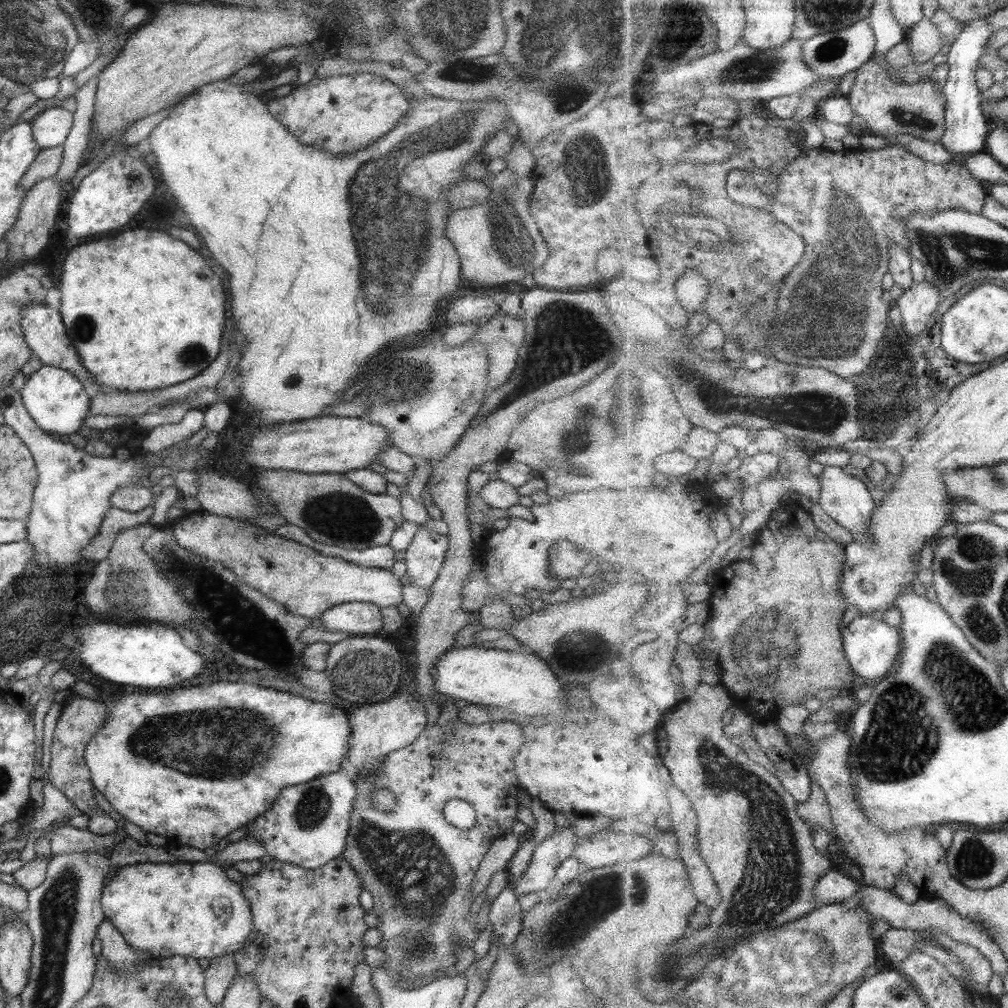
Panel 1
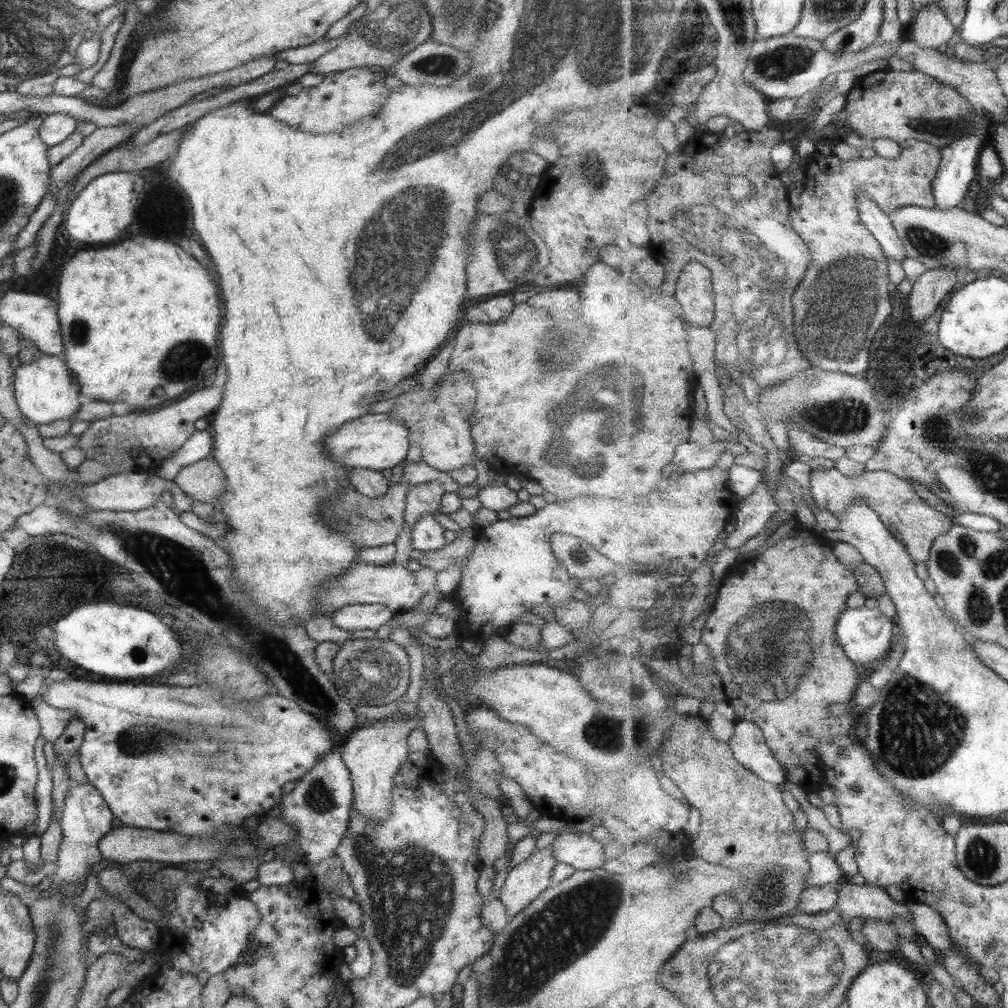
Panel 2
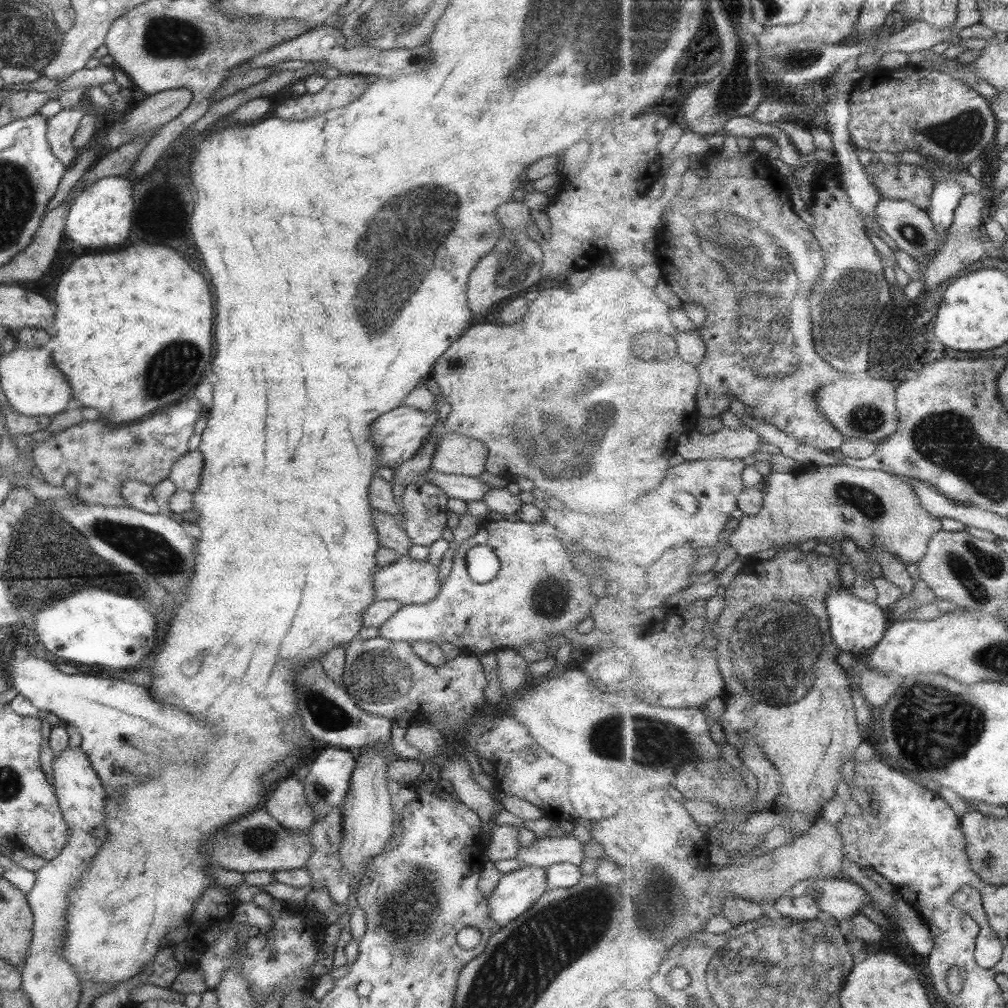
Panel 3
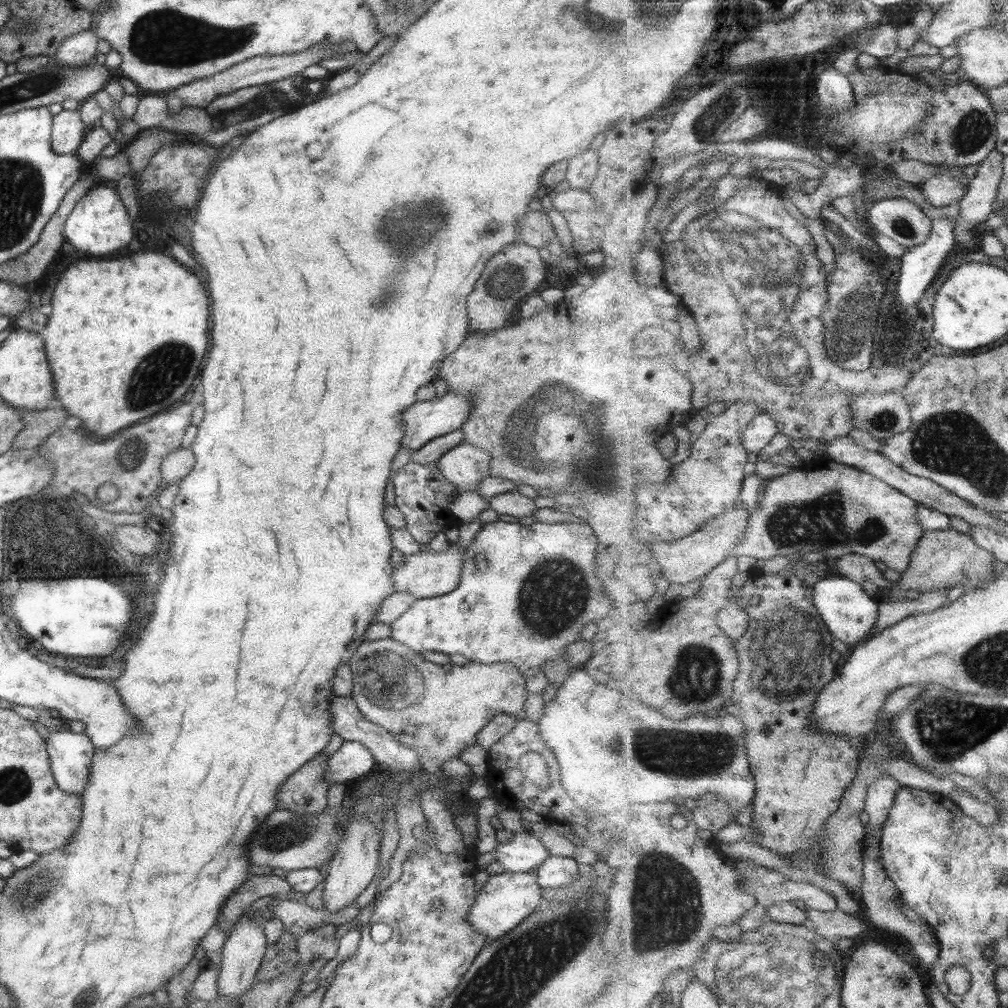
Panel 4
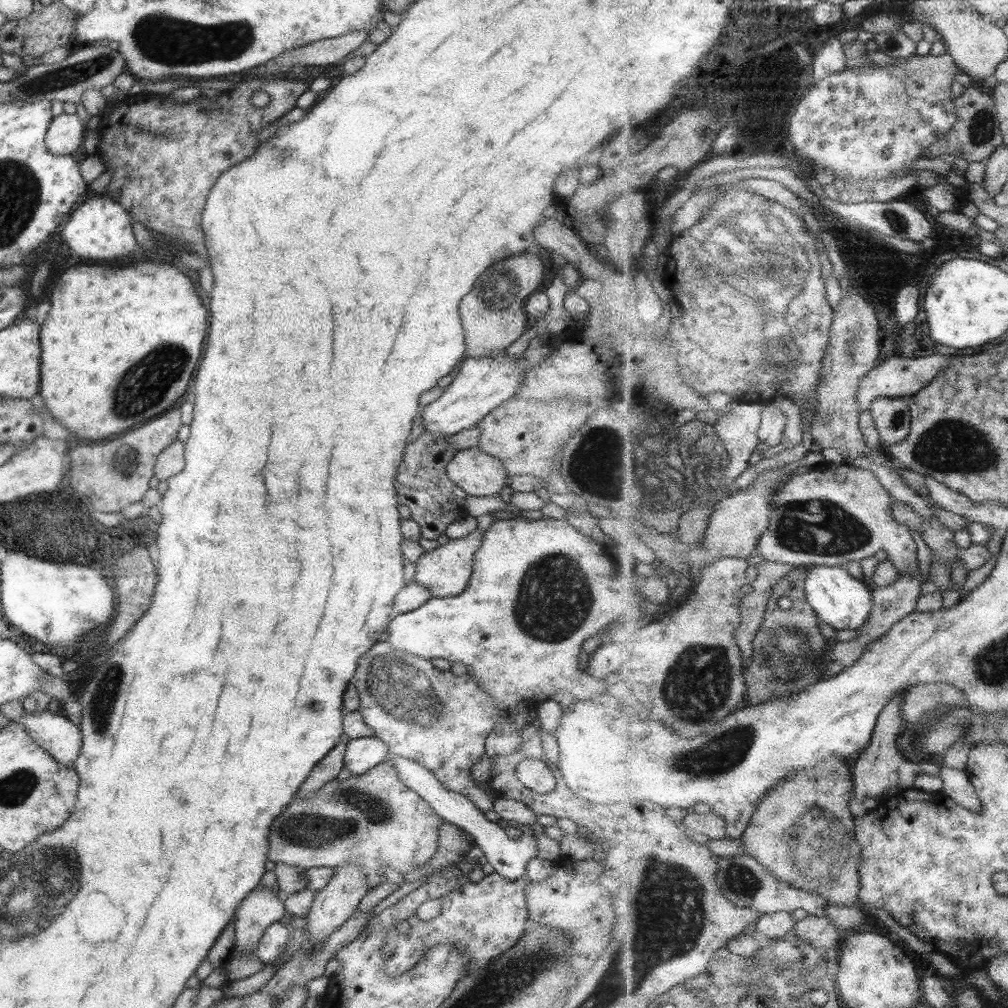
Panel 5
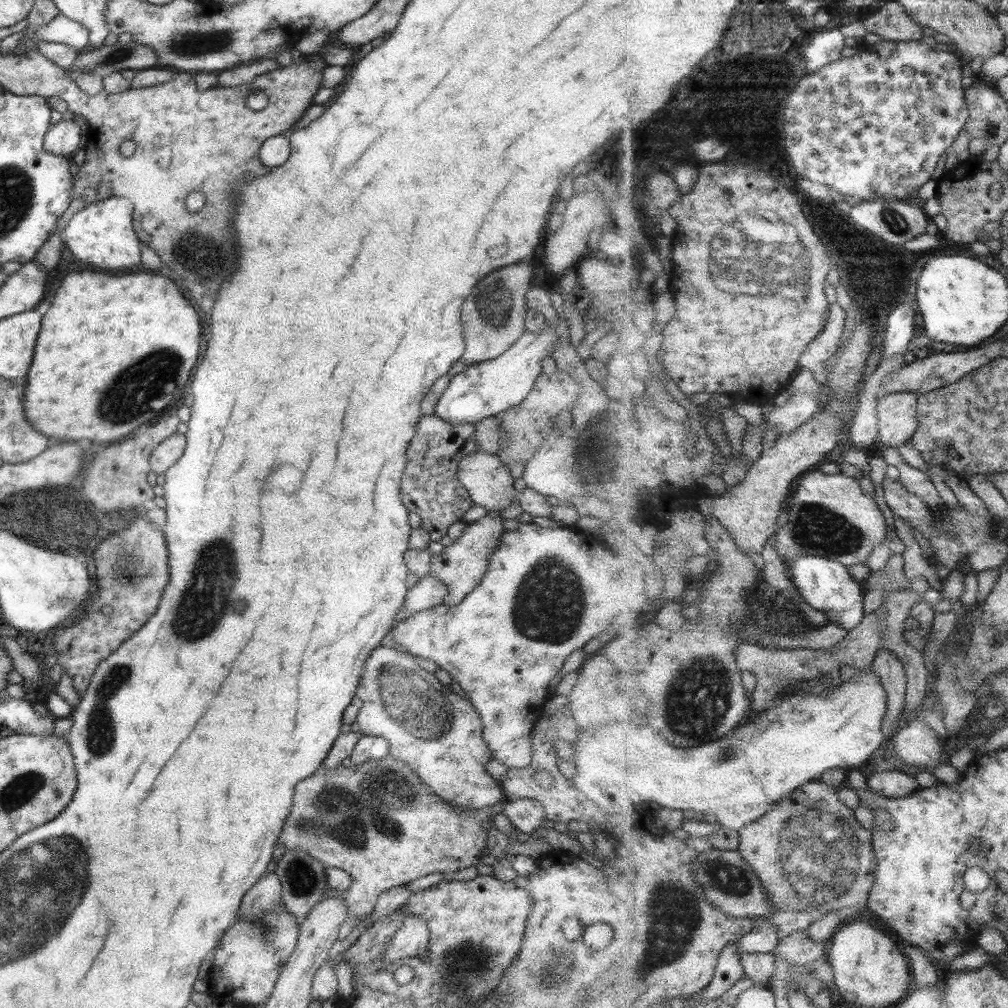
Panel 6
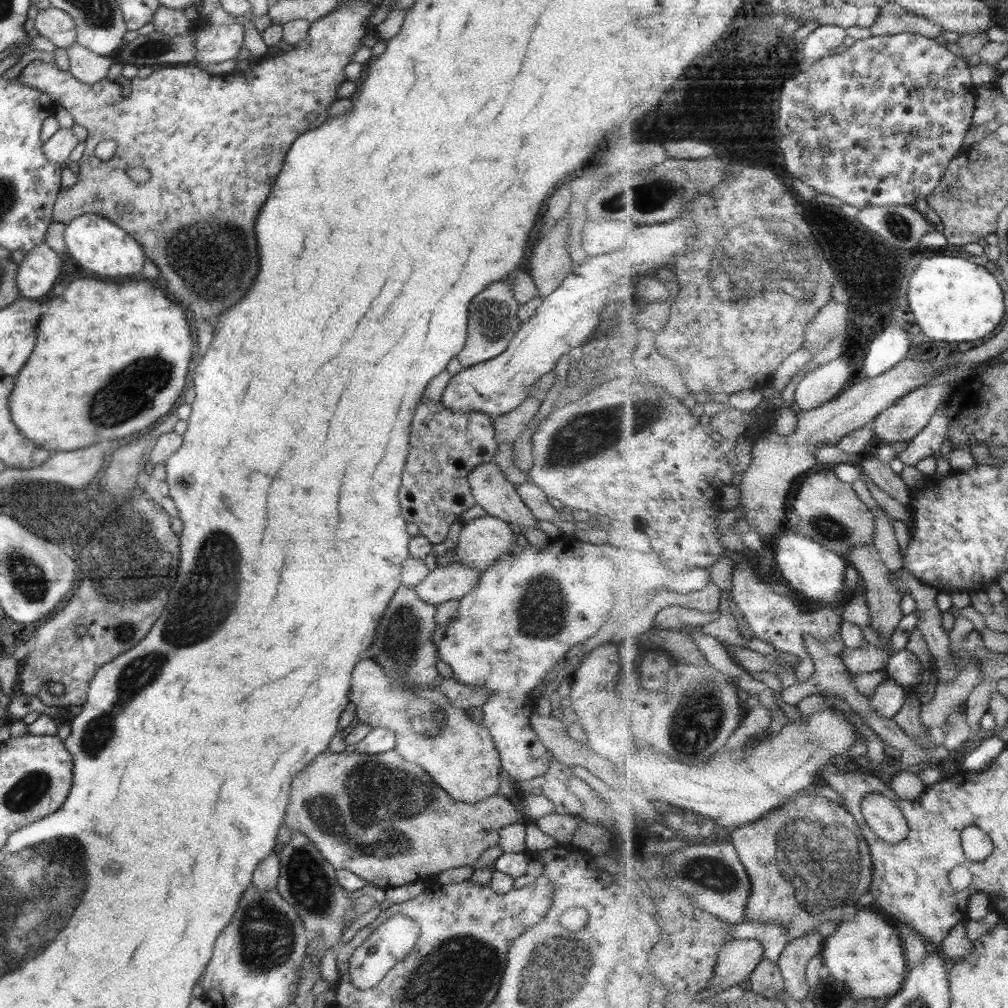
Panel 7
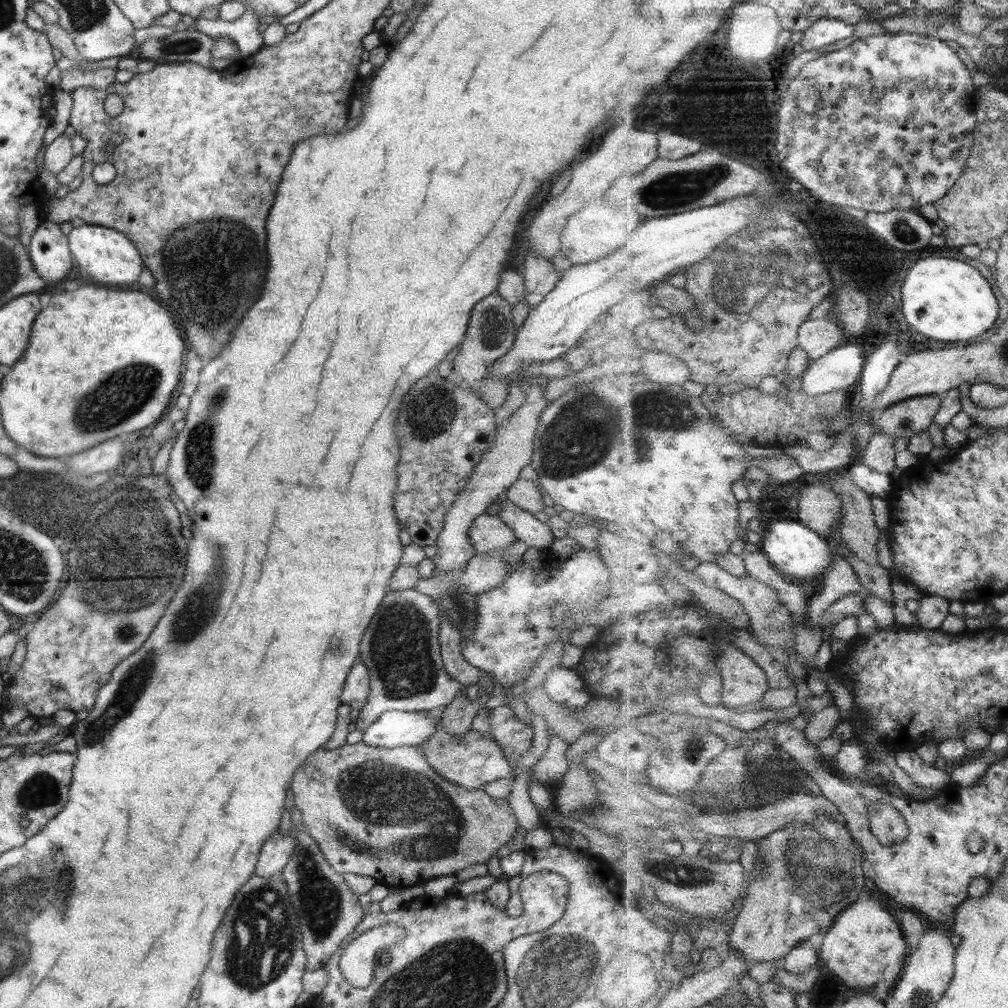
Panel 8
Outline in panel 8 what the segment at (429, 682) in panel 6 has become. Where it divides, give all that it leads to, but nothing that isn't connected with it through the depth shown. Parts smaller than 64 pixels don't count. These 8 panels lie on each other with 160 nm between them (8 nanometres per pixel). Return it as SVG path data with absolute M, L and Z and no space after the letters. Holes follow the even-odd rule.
M360 660L355 661L344 680L342 693L340 694L341 704L358 711L363 708L370 689L369 681L367 667ZM435 716L435 719L436 723L430 737L416 744L416 747L423 753L425 762L441 778L470 791L479 791L483 784L499 778L514 778L500 746L493 739L488 739L471 728L458 737L452 737L444 729L439 717Z

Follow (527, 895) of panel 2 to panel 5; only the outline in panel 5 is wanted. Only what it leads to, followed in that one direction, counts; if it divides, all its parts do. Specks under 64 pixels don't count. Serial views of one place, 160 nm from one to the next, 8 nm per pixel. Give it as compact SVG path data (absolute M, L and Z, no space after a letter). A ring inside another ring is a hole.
M493 872L490 874L485 875L479 882L466 882L465 884L462 884L459 888L456 888L455 890L453 890L453 892L449 892L449 894L446 894L445 896L442 896L440 901L441 901L441 910L439 915L436 915L434 918L429 919L428 921L421 921L420 919L417 919L417 917L414 915L411 918L407 918L406 920L401 920L402 921L406 921L409 924L409 931L407 931L407 933L405 933L405 935L403 935L403 933L398 933L397 931L395 931L395 926L391 926L390 930L388 930L386 932L386 941L381 945L380 951L382 952L382 955L384 956L384 963L382 966L382 969L388 974L391 975L392 977L396 977L397 975L401 974L404 970L407 970L410 966L413 966L416 963L416 960L418 959L420 953L429 950L432 946L435 946L436 944L439 943L449 943L452 947L455 947L456 949L459 949L460 951L465 951L466 954L469 954L469 956L467 956L467 958L469 958L469 964L466 964L467 968L469 968L469 970L477 970L477 968L481 968L481 966L485 966L485 964L487 964L487 962L489 962L489 960L491 960L491 958L495 958L495 956L497 956L497 954L501 954L501 952L503 952L503 950L507 950L507 948L509 948L509 946L513 946L513 944L515 944L515 941L523 934L523 932L525 931L525 929L528 928L528 921L527 921L527 915L528 915L528 908L526 907L526 898L525 898L525 887L528 885L529 880L527 879L526 876L523 876L521 878L518 878L517 880L507 880L506 878L503 878L502 876L499 876L497 873Z

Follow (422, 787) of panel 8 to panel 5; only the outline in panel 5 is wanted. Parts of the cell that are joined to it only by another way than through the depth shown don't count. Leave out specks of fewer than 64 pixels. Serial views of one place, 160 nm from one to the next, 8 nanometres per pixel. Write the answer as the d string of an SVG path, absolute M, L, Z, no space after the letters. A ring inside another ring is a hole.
M387 762L379 763L377 766L370 768L367 772L359 775L351 775L344 780L330 780L329 783L321 786L321 789L313 791L313 793L303 796L302 798L295 797L291 800L290 804L283 807L283 810L271 821L269 832L267 835L267 854L266 860L271 862L282 862L283 864L295 866L298 865L303 869L311 867L329 867L336 869L343 866L345 863L353 863L357 865L365 875L368 890L375 888L378 884L383 884L384 880L380 876L380 868L388 866L397 869L401 874L409 872L415 868L421 868L436 851L437 848L437 829L440 822L443 821L439 818L417 794L411 792L404 784L400 783L397 778L396 772L392 766Z

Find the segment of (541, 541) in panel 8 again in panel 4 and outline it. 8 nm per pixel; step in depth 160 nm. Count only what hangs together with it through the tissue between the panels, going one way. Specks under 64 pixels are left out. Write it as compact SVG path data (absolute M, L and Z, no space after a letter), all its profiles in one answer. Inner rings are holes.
M460 441L436 460L436 467L457 490L474 490L478 482L487 476L490 454L482 448Z

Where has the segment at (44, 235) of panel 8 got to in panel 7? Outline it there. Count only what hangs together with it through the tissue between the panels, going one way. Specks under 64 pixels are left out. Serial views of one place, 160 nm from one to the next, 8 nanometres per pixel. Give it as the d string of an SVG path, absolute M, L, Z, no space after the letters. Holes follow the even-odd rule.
M44 241L24 253L15 275L16 299L39 301L41 296L45 296L65 262L63 258L57 256Z

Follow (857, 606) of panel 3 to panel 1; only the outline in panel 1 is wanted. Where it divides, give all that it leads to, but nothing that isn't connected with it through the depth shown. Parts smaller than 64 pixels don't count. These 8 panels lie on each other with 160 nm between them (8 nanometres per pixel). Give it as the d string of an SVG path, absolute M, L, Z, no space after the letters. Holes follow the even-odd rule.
M857 616L842 629L844 650L852 665L852 671L861 682L875 682L889 676L895 670L895 664L900 662L901 636L897 627L877 620L875 616Z

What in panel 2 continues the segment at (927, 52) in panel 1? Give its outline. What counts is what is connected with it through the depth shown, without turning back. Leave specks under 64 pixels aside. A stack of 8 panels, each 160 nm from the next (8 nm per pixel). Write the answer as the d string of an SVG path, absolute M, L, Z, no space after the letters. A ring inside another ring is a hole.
M936 3L924 6L914 17L911 40L923 48L937 49L943 44L947 45L958 30Z

